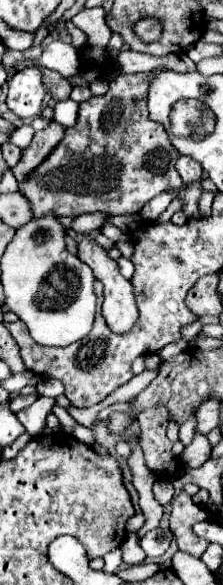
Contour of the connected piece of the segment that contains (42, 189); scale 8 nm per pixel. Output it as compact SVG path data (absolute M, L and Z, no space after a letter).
M118 74L116 80L110 82L110 90L104 96L92 96L80 104L76 126L68 128L62 142L46 156L46 160L36 166L22 182L18 182L18 192L30 202L34 218L42 218L44 214L74 218L86 212L136 216L154 196L182 186L182 178L174 168L178 150L170 144L166 130L148 118L146 94L148 74Z

